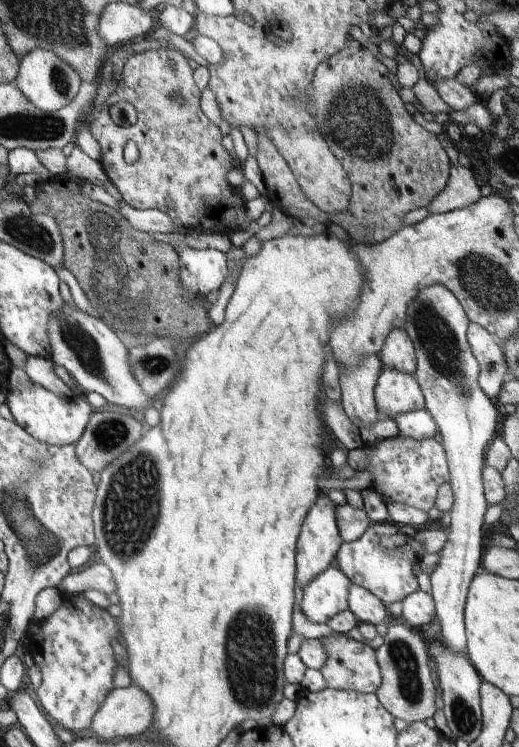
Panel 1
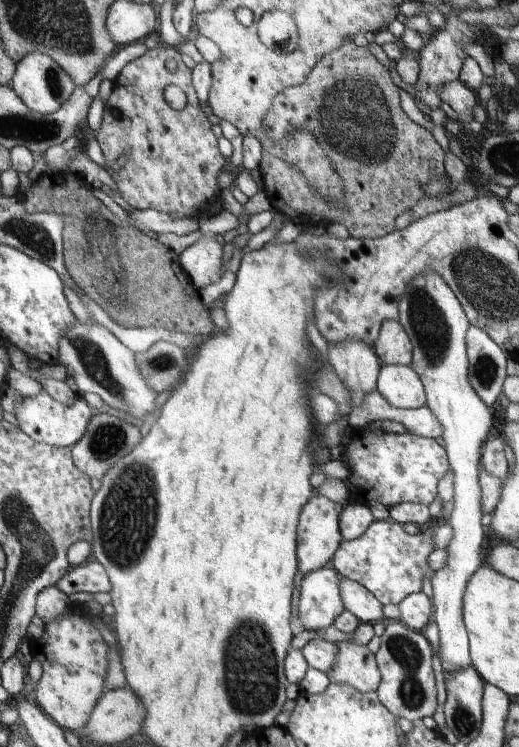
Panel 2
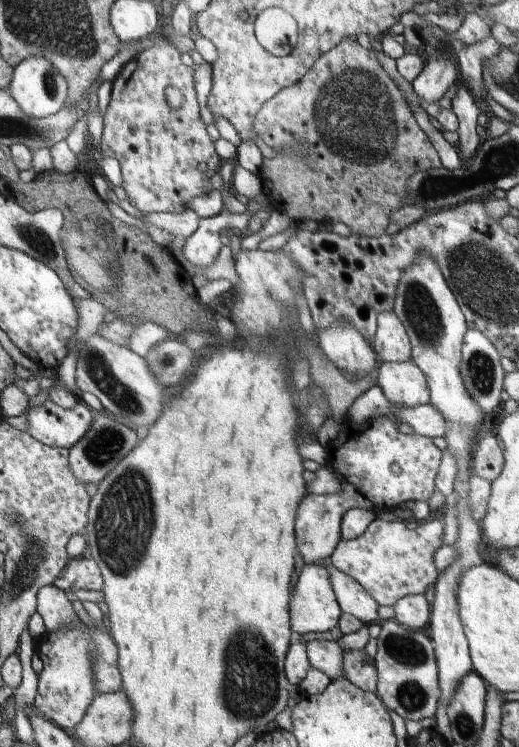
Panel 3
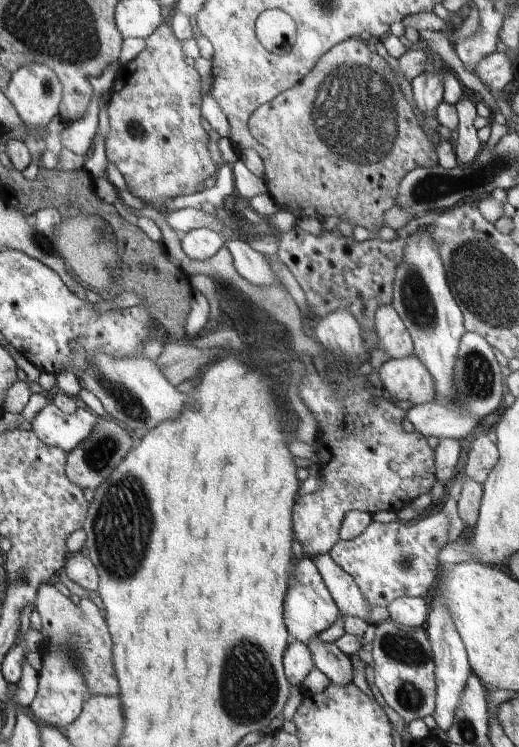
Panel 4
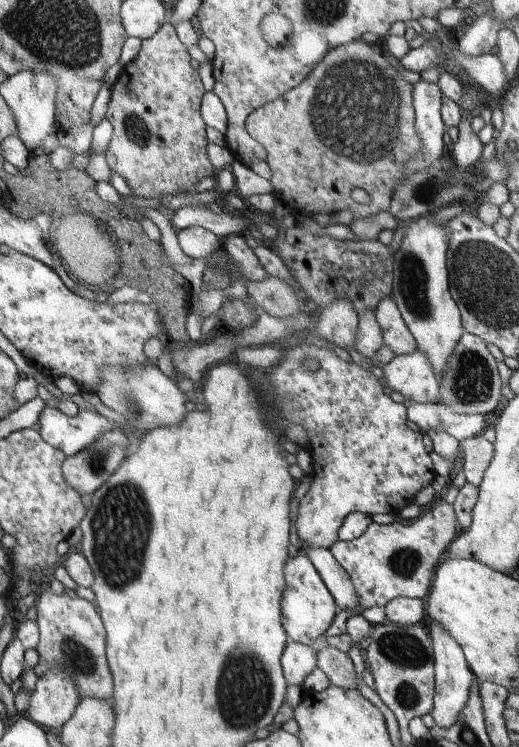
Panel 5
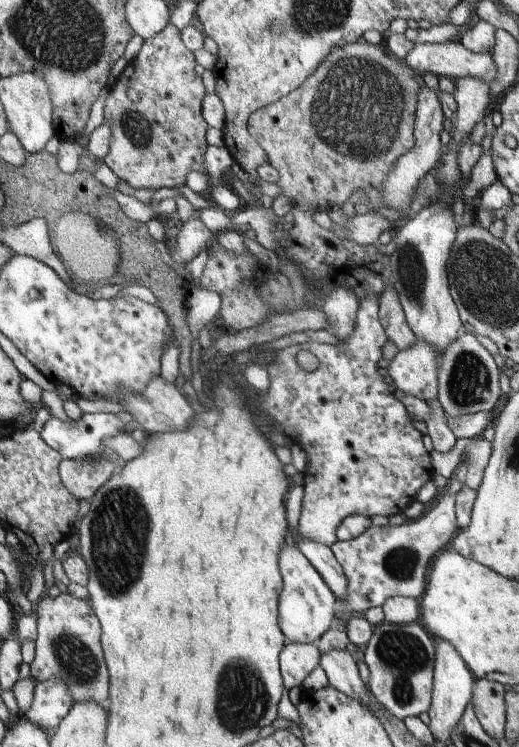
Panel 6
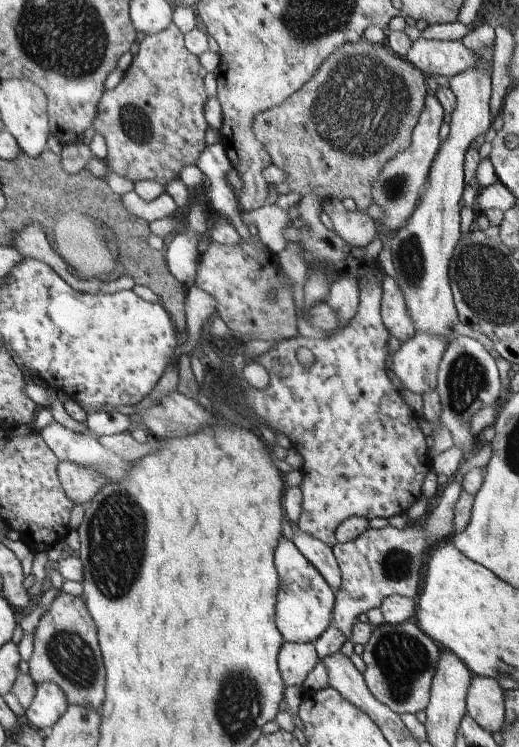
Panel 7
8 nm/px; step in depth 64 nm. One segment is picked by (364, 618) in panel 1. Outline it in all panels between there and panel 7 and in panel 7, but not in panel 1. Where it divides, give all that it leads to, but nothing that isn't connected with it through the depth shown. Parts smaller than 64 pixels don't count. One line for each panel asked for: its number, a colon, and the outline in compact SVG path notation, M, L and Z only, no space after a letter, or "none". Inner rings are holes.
2: M339 576L339 596L341 596L345 612L351 612L361 624L383 622L383 618L381 618L383 606L361 584Z
3: M327 560L321 566L327 572L327 582L331 586L331 592L333 592L333 598L335 598L339 610L343 614L351 614L353 618L357 618L359 622L363 622L363 626L379 624L377 622L377 604L359 584L355 580L351 580L347 574L333 568Z
4: M321 552L321 554L311 554L309 556L311 562L315 564L335 608L345 614L345 616L359 616L363 620L367 620L367 612L369 612L369 604L363 600L361 592L357 590L355 582L349 578L347 572L343 572L331 558L329 552Z
5: M307 546L301 552L311 562L317 576L323 580L325 588L333 596L337 610L345 610L345 608L355 610L355 594L353 594L349 576L347 576L347 572L343 572L343 568L337 564L337 560L333 560L331 552L327 548L319 548L319 546Z
6: M299 540L299 544L295 544L295 548L307 558L307 562L321 576L323 584L331 590L331 594L335 598L343 598L347 594L347 580L343 576L341 566L333 558L331 548L325 548L311 540Z
7: M293 528L293 532L289 532L289 538L299 554L323 576L323 580L335 592L335 588L339 586L339 566L335 562L333 548L323 544L319 538L303 532L301 528Z

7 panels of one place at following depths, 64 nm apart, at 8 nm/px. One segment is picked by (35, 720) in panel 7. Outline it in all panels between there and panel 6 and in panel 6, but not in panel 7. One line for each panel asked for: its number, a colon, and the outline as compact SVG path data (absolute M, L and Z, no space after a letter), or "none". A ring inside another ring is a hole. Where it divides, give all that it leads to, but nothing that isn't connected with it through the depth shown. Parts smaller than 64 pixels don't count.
6: M47 680L47 682L35 682L33 702L29 710L21 716L39 730L55 728L63 718L67 718L67 710L71 710L73 700L67 684L61 680Z

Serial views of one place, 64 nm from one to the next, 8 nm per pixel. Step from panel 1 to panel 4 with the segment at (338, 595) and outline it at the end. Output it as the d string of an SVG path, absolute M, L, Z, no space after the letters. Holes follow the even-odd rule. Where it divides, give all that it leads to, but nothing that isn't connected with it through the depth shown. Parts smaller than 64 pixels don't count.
M301 556L291 562L287 570L287 590L283 596L283 624L289 634L289 640L309 644L313 638L317 638L323 630L333 626L333 620L339 618L341 612L335 608L315 564L309 556Z

